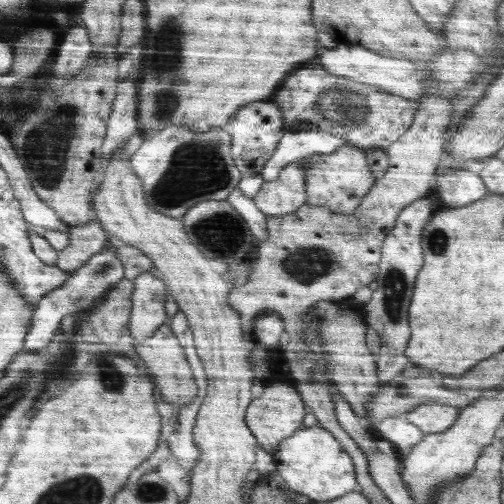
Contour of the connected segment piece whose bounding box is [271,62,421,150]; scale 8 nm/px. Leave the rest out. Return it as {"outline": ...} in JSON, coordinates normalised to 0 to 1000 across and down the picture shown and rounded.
{"outline":[[[615,125],[615,131],[599,133],[599,139],[591,139],[589,145],[575,147],[575,155],[567,155],[567,163],[562,163],[560,171],[552,175],[552,187],[544,187],[540,200],[552,204],[554,214],[558,216],[560,226],[560,254],[571,260],[643,260],[661,268],[679,268],[687,276],[688,284],[702,288],[714,296],[750,296],[758,292],[768,298],[776,286],[782,286],[792,278],[800,266],[813,254],[821,242],[821,232],[827,230],[831,222],[831,212],[835,210],[829,200],[815,200],[813,196],[798,194],[798,190],[770,187],[762,179],[754,179],[750,171],[738,171],[730,167],[714,167],[714,163],[702,163],[694,155],[683,155],[681,151],[671,151],[647,141],[645,133],[635,129],[635,125]]]}

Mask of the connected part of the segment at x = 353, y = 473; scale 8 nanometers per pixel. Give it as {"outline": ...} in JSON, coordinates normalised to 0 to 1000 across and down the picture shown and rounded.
{"outline":[[[619,843],[591,853],[550,885],[542,913],[560,952],[585,976],[611,984],[617,996],[651,996],[698,978],[708,960],[708,929],[698,905],[659,855]]]}

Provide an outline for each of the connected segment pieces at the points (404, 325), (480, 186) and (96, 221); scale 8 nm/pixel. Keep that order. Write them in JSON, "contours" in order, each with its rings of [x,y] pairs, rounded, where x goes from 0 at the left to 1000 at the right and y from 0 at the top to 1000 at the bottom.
{"contours":[[[[855,387],[806,413],[788,431],[782,452],[762,470],[754,490],[752,548],[742,562],[736,595],[724,603],[728,639],[758,677],[750,698],[750,736],[758,762],[778,758],[810,728],[810,710],[802,706],[802,690],[815,667],[810,617],[827,544],[839,526],[837,458],[861,423],[853,415],[861,405]]],[[[877,321],[865,341],[865,379],[889,411],[915,411],[972,381],[956,351],[931,337],[897,337]]],[[[183,405],[187,431],[183,438],[165,446],[139,448],[141,486],[119,498],[119,522],[115,528],[131,540],[147,540],[163,534],[187,506],[210,492],[222,468],[206,454],[206,442],[190,425],[190,413]]]]}

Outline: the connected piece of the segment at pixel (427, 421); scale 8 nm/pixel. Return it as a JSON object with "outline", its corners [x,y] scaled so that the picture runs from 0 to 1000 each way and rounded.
{"outline":[[[849,798],[806,817],[802,827],[843,859],[865,861],[905,841],[913,821],[911,808],[889,806],[873,798]]]}

